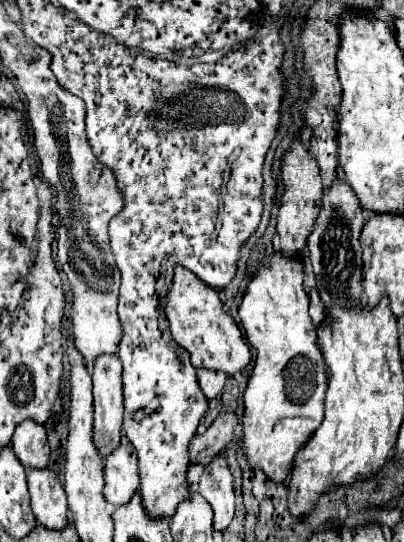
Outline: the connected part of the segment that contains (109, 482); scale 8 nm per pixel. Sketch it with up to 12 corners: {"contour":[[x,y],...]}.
{"contour":[[122,434],[106,456],[104,496],[114,506],[138,490],[136,450]]}

